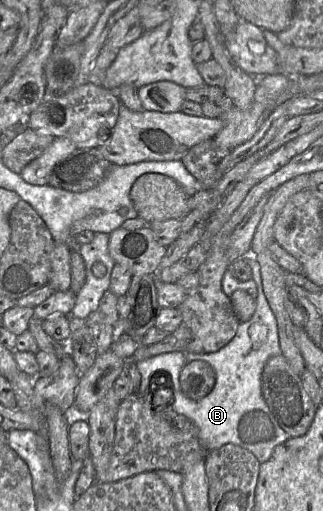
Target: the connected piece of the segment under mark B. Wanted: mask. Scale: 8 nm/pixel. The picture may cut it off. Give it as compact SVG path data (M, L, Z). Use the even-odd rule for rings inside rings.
M250 253L242 257L247 261L251 268L252 280L255 281L257 288L256 309L252 317L246 322L240 322L237 328L237 332L233 339L227 345L225 345L216 352L200 354L174 351L163 353L145 360L138 361L136 365L137 369L141 374L142 381L137 393L140 395L140 397L145 398L149 391L149 385L152 376L158 376L161 373L165 374L167 376L169 385L173 388L173 390L167 388L167 392L165 393L165 395L162 392L160 392L160 397L163 397L164 401L163 405L170 404L170 400L174 397L172 403L173 410L179 414L188 417L195 423L195 425L199 429L198 436L200 444L206 449L206 451L218 449L224 446L225 444L234 444L242 448L245 448L251 453L253 453L261 464L268 461L271 458L274 449L278 445L286 442L290 438L290 436L279 426L279 424L271 414L267 404L263 399L261 392L261 375L267 360L272 356L282 354L279 345L277 321L263 291L259 263L255 259L255 257ZM256 324L264 324L265 326L267 326L268 332L264 340L252 340L252 330L253 326ZM194 360L202 360L209 363L213 367L216 375L213 390L206 397L198 401L194 401L187 398L183 393L180 384L180 373L183 366L186 362Z

